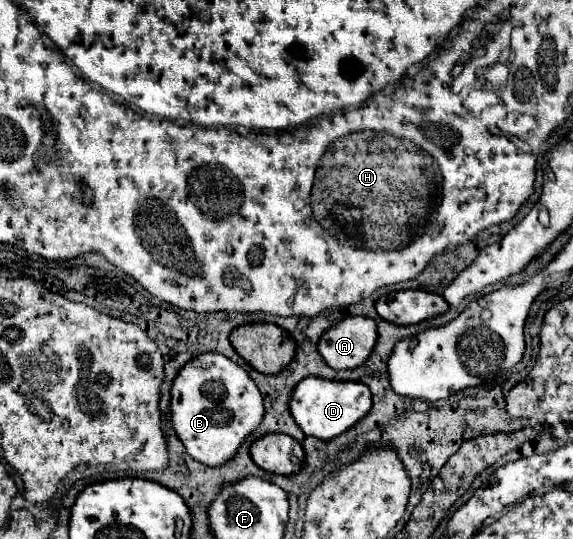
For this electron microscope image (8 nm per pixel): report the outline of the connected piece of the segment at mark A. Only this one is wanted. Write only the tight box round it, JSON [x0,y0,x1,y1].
[317,316,375,368]

